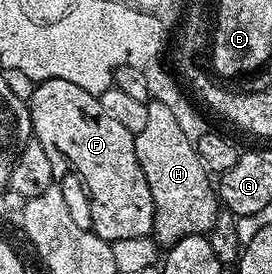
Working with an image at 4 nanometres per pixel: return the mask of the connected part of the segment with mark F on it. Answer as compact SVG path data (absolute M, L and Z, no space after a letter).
M45 80L38 83L33 92L29 103L31 111L31 128L33 131L34 141L41 144L41 148L45 148L45 156L49 156L49 164L56 172L62 171L63 158L83 177L83 182L87 185L87 198L91 201L91 222L90 229L95 231L97 236L101 236L107 242L113 243L117 240L128 239L129 237L145 237L153 231L153 216L155 215L155 205L153 204L153 196L149 192L149 184L145 180L145 172L141 172L141 164L137 164L137 152L135 151L135 136L129 132L129 128L123 127L118 120L113 120L113 116L109 116L109 112L105 112L105 108L101 108L98 97L89 92L85 92L85 88L77 88L77 84L69 84L69 80Z

